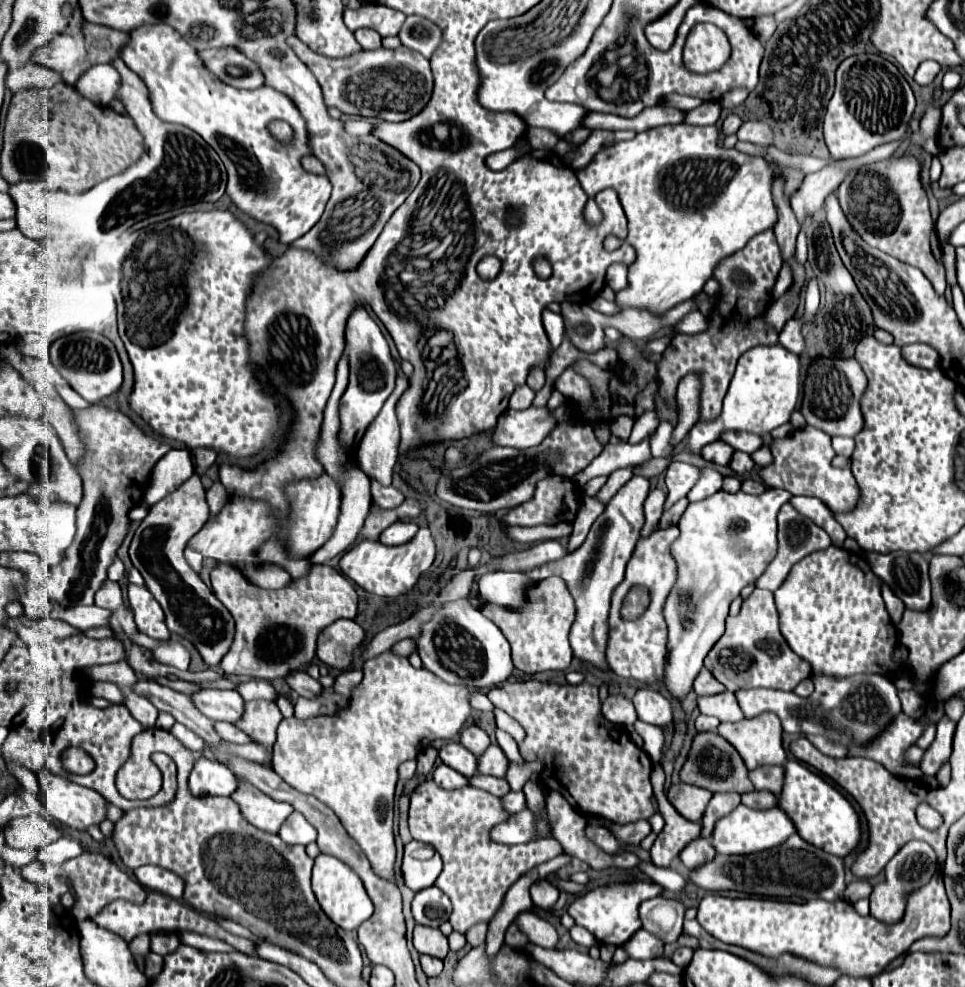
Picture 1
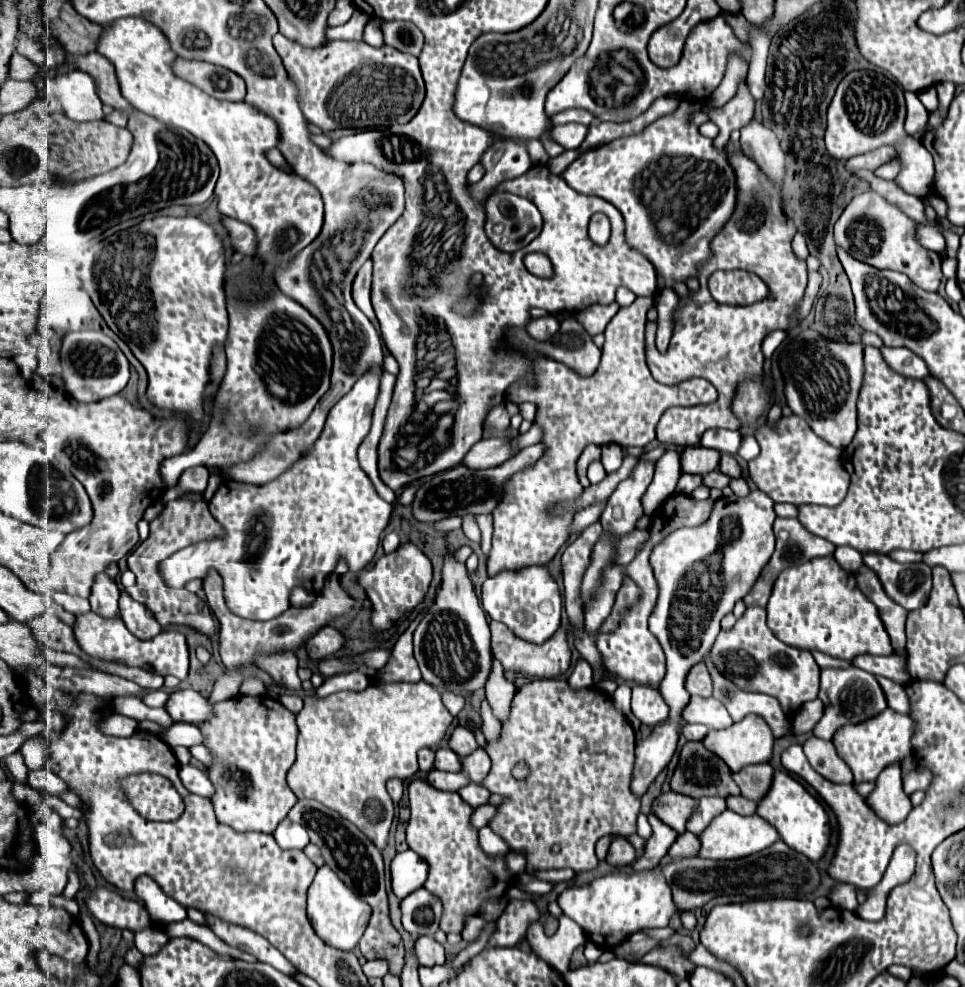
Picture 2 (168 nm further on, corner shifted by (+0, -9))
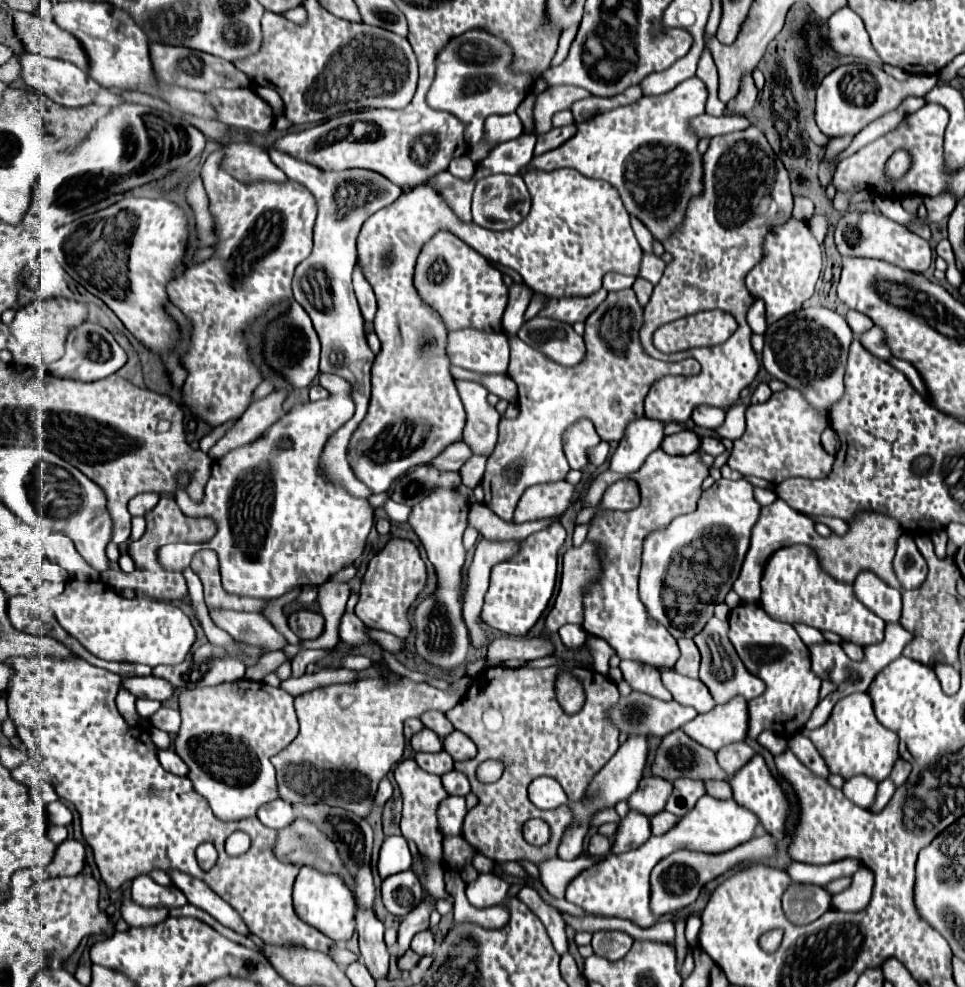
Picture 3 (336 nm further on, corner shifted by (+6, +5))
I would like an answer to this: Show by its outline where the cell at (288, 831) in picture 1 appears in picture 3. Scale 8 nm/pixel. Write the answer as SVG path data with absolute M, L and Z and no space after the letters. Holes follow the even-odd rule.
M281 799L269 801L257 809L257 819L271 829L283 829L289 821L293 821L293 817L293 807Z

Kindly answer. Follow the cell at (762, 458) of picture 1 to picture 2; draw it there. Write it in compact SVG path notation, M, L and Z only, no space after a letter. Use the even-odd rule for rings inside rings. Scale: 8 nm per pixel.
M751 435L743 437L743 447L739 449L739 457L743 457L745 461L751 461L757 455L759 455L759 443L757 443L757 439L751 437Z

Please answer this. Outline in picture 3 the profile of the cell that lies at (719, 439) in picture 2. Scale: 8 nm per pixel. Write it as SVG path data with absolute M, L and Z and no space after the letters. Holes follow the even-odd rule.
M701 405L697 409L693 409L691 419L695 421L695 425L699 427L707 427L707 429L715 429L721 425L721 421L725 419L725 411L717 409L717 407L709 407L709 405Z

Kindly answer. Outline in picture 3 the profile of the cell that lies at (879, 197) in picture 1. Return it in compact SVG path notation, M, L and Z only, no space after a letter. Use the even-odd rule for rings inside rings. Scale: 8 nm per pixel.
M847 211L841 215L837 229L835 229L835 245L837 251L843 257L863 257L863 259L879 259L891 265L897 265L901 269L913 271L913 273L925 273L931 265L931 247L925 239L921 239L915 233L909 233L905 227L901 227L895 221L889 221L881 213L875 211Z

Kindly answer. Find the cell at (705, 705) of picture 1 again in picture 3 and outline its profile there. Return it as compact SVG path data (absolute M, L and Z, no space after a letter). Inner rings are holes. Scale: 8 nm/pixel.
M661 669L661 677L665 687L671 691L673 699L681 705L691 705L699 713L707 713L709 709L713 709L715 701L699 679L685 677L673 669Z

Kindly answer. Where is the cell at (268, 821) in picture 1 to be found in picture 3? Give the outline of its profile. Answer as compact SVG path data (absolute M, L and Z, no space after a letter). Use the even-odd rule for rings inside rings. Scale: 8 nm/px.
M233 681L217 687L191 689L179 695L181 727L173 741L175 753L187 763L193 789L209 801L221 821L255 817L257 807L277 799L275 769L269 757L287 747L299 733L293 695L259 681Z

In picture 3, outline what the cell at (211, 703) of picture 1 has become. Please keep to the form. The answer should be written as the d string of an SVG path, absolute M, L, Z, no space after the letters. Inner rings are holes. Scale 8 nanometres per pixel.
M153 675L147 677L127 677L121 681L121 687L133 693L137 699L155 699L167 701L173 695L173 687L165 679L157 679Z

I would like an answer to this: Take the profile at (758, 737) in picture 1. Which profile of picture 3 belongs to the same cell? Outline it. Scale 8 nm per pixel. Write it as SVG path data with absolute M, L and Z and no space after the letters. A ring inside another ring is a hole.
M733 697L723 705L715 705L707 713L699 713L693 721L683 725L683 731L707 749L721 749L723 745L745 741L747 729L747 701Z

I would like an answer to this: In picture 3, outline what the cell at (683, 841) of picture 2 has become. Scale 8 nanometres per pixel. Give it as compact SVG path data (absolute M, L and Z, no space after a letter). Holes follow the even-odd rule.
M663 811L663 813L651 815L649 823L651 823L651 833L661 835L661 833L667 833L669 827L673 827L677 823L677 817L673 813L669 813L669 811Z

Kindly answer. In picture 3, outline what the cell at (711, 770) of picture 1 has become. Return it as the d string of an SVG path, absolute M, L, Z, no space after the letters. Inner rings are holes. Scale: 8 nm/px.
M681 729L665 735L655 751L651 773L667 781L677 777L687 779L727 779L727 773L717 765L715 753L691 741Z

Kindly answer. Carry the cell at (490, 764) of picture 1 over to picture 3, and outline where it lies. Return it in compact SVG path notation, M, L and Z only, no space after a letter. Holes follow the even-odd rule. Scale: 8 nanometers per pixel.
M461 731L449 733L443 739L443 749L453 757L453 761L465 761L465 759L473 759L477 755L477 747Z

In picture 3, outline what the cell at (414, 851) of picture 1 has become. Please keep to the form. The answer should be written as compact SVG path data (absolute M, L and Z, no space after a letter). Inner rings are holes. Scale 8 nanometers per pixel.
M385 837L379 851L377 869L381 879L411 869L411 853L405 837Z

